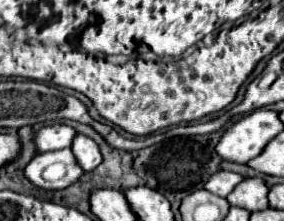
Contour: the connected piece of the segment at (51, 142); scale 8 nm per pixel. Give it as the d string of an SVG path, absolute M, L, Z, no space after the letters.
M50 125L50 127L42 127L40 131L36 131L36 149L40 153L44 151L54 151L54 149L64 149L70 147L72 141L76 137L76 129L70 125Z

